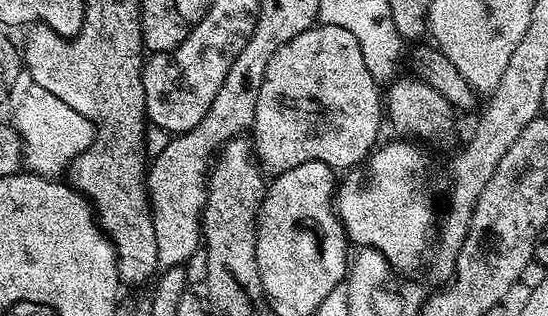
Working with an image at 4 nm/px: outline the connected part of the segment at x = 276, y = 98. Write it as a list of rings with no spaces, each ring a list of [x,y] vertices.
[[[317,23],[274,51],[274,59],[270,59],[270,67],[266,67],[266,79],[260,88],[250,140],[256,160],[272,175],[285,173],[307,161],[321,161],[333,171],[352,171],[359,161],[360,164],[367,162],[377,148],[381,140],[380,121],[382,125],[382,89],[374,75],[370,75],[366,59],[362,59],[358,39],[342,27]]]

